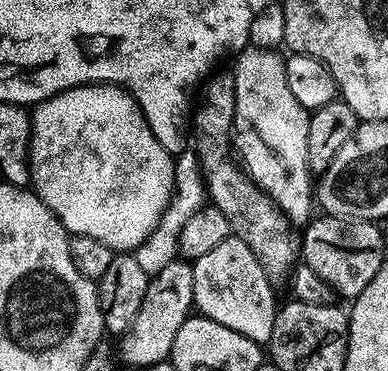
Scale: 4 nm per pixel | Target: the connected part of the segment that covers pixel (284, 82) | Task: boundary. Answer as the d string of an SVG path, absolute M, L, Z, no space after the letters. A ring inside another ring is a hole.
M247 46L239 50L238 64L232 67L234 88L236 89L236 109L234 110L234 131L241 132L250 128L250 123L258 127L258 135L270 143L278 151L276 157L279 164L290 176L285 179L282 173L275 174L272 179L261 180L260 186L267 195L275 201L287 199L291 203L288 214L295 224L302 225L307 222L306 195L302 191L311 190L312 172L306 165L308 153L308 125L311 112L303 103L292 97L292 89L288 89L288 77L286 76L285 58L277 50L268 47ZM307 110L307 111L306 111ZM275 178L275 179L274 179Z

